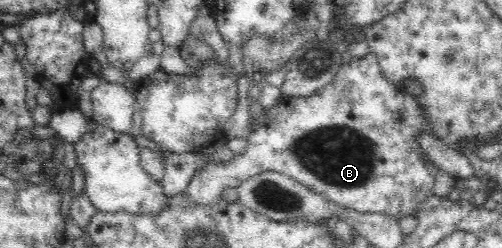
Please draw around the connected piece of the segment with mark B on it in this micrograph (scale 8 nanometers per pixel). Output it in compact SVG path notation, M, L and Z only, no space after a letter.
M369 52L366 56L363 56L363 58L353 57L350 63L341 65L341 69L335 74L333 81L321 88L318 94L316 93L309 97L283 98L276 106L265 109L265 122L263 122L263 126L259 126L259 129L253 131L248 137L245 152L242 155L235 155L233 160L229 162L217 164L211 162L203 166L201 170L195 170L192 180L185 190L185 196L193 205L211 206L219 202L225 188L237 189L243 182L247 182L249 178L255 177L257 173L263 172L263 170L274 170L275 172L286 174L289 178L305 186L309 191L321 194L325 199L331 199L331 201L339 205L339 207L345 207L359 213L386 214L400 219L414 215L416 210L420 209L420 206L424 204L425 200L433 196L434 179L432 170L435 168L435 164L428 158L417 142L417 138L422 133L434 134L432 130L433 127L431 127L431 123L427 121L427 115L425 115L425 111L423 111L419 102L403 92L400 86L389 83L389 81L383 77L383 73L381 73L381 66L379 66L375 53Z

